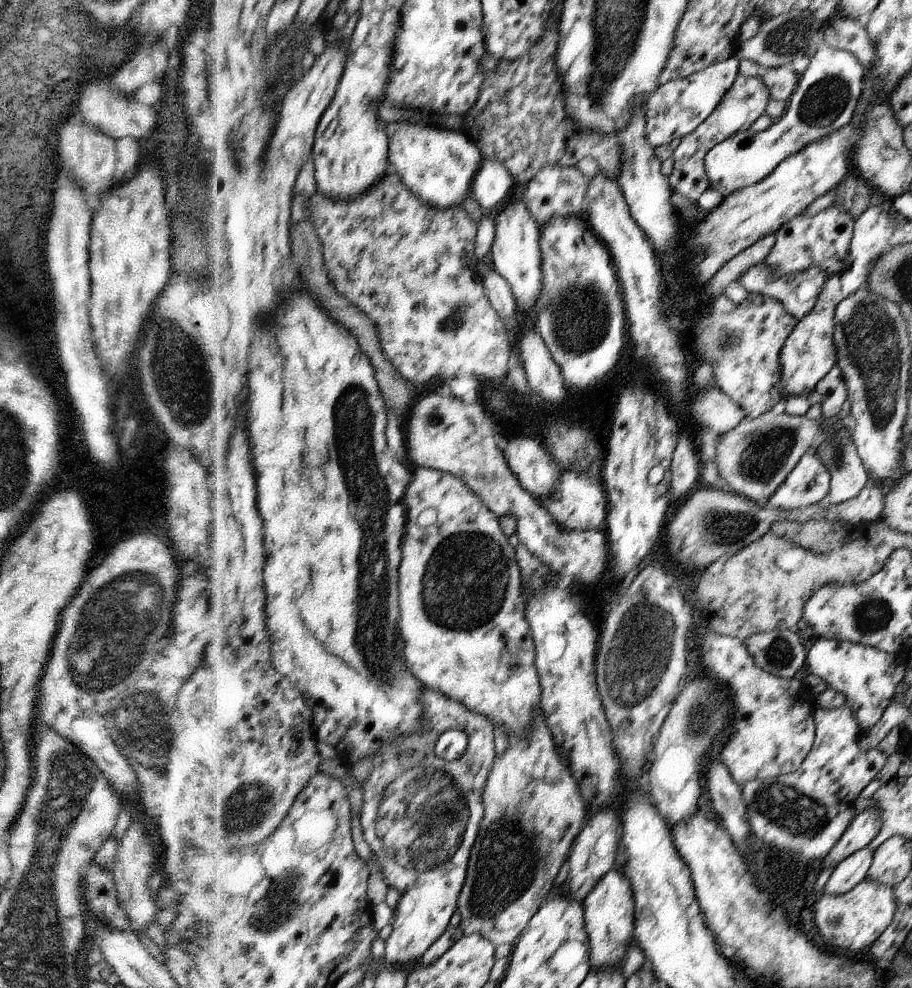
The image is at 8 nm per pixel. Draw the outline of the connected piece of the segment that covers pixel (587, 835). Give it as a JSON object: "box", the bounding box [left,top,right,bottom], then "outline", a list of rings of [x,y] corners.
{"box":[558,812,620,902],"outline":[[[600,812],[589,818],[587,826],[584,827],[584,836],[580,836],[580,844],[576,844],[576,852],[572,852],[572,860],[568,860],[570,870],[566,880],[558,890],[562,890],[564,894],[580,902],[591,894],[598,881],[604,878],[604,875],[614,866],[618,840],[620,840],[620,826],[616,812]]]}

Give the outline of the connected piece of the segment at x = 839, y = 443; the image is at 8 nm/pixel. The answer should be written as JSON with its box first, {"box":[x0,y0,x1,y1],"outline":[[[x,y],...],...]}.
{"box":[817,414,870,504],"outline":[[[850,414],[841,424],[842,426],[831,437],[824,439],[817,445],[817,459],[824,464],[831,474],[831,492],[827,499],[834,504],[840,504],[854,498],[866,484],[870,483],[870,474],[863,465],[853,441],[855,418]]]}

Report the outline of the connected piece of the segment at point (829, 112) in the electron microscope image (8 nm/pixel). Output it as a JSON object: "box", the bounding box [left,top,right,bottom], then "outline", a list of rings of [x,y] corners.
{"box":[704,44,866,199],"outline":[[[828,44],[821,46],[809,59],[808,68],[799,75],[796,88],[787,101],[781,117],[774,120],[769,127],[766,127],[766,130],[756,132],[748,129],[737,132],[730,139],[723,140],[722,143],[712,147],[708,152],[704,166],[707,170],[710,188],[719,192],[724,199],[741,188],[763,181],[782,161],[798,154],[809,144],[827,137],[831,132],[845,127],[855,116],[857,104],[865,86],[866,70],[861,62],[851,52]]]}

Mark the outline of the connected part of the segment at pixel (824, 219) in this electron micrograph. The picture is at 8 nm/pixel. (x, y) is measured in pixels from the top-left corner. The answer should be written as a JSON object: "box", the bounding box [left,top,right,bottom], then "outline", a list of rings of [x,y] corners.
{"box":[763,205,855,276],"outline":[[[836,205],[822,209],[815,215],[795,216],[775,232],[775,244],[763,262],[776,275],[801,273],[812,265],[820,267],[828,276],[846,271],[853,262],[850,252],[855,219]]]}

